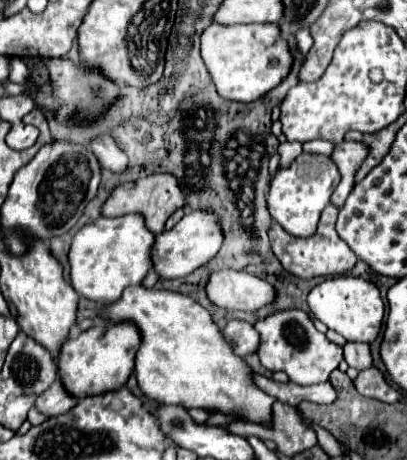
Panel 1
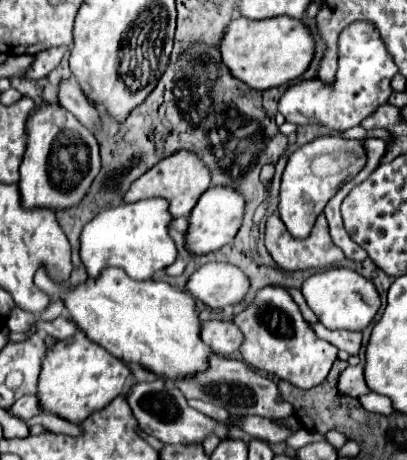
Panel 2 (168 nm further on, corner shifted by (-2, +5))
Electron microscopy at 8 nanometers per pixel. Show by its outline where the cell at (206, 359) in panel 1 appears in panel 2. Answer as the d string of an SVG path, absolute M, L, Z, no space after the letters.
M42 266L34 276L34 284L50 298L54 296L60 298L70 314L70 320L78 326L78 330L82 330L92 342L100 344L104 350L108 350L112 356L120 358L122 362L140 364L170 380L202 372L208 366L208 356L212 354L212 350L200 340L200 320L198 320L198 312L194 310L194 300L190 294L172 288L168 282L160 282L160 280L138 282L132 280L120 268L104 268L104 272L100 272L98 278L88 278L86 282L72 286L70 282L56 282L54 278L48 276L46 268Z

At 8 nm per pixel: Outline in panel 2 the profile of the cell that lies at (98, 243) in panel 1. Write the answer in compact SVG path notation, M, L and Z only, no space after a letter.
M148 198L132 204L120 204L100 212L92 222L84 226L80 258L90 278L96 278L102 268L122 268L134 280L150 280L158 270L168 268L176 258L178 250L168 234L172 214L168 212L168 200Z

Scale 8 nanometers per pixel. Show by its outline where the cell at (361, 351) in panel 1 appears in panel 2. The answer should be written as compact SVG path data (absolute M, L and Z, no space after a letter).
M320 322L310 324L310 326L316 332L316 336L328 340L338 350L344 350L348 354L358 354L360 346L362 346L362 334L360 332L352 332L352 330L328 330Z

